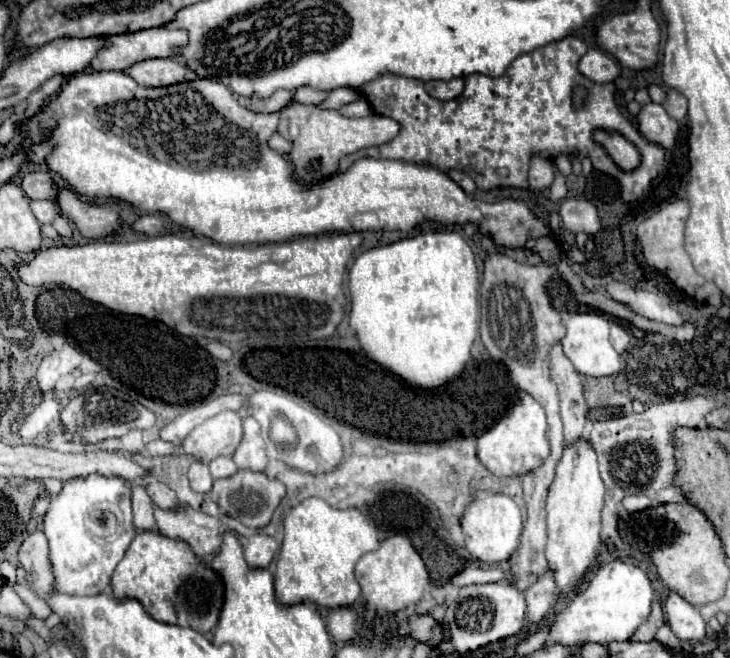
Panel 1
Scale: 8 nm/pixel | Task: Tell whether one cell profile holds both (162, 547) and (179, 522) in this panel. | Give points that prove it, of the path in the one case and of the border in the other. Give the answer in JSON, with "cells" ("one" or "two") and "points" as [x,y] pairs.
{"cells":"two","points":[[157,531],[168,538],[186,542],[186,544],[190,545],[192,552],[196,556],[206,560]]}

